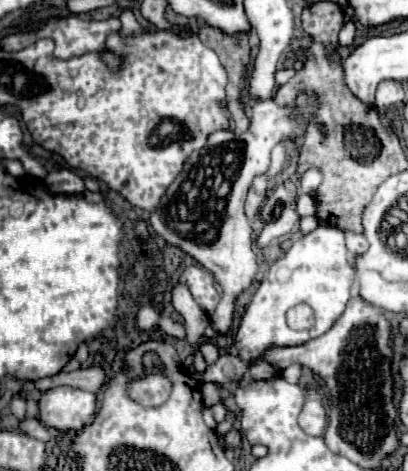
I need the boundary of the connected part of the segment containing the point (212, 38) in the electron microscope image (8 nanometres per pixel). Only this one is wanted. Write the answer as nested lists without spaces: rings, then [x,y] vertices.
[[[200,26],[198,28],[200,40],[212,48],[220,62],[224,64],[228,72],[228,88],[226,88],[226,100],[230,114],[236,122],[238,130],[248,128],[248,116],[244,112],[244,106],[240,104],[240,92],[246,86],[246,70],[250,62],[250,44],[248,44],[248,34],[224,34],[220,28],[214,26]]]

